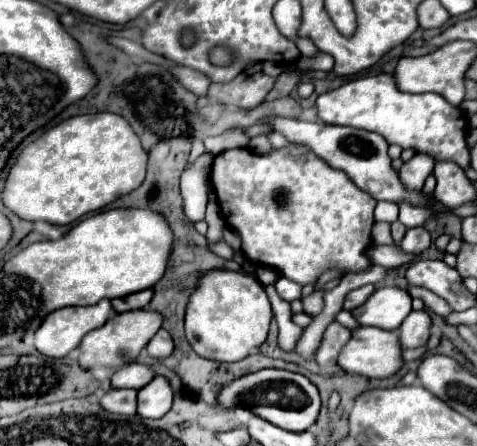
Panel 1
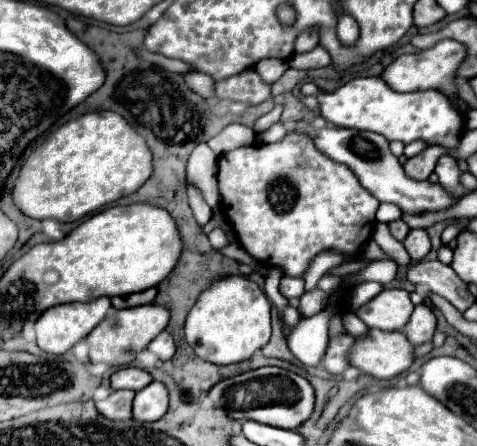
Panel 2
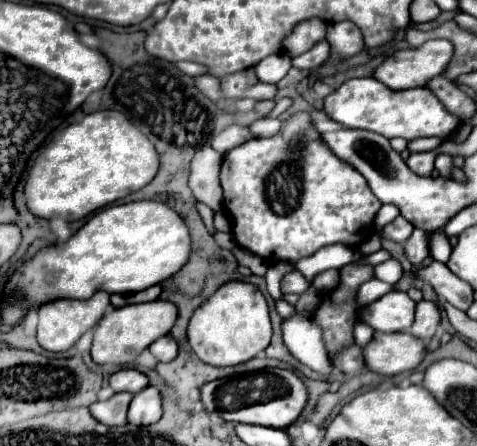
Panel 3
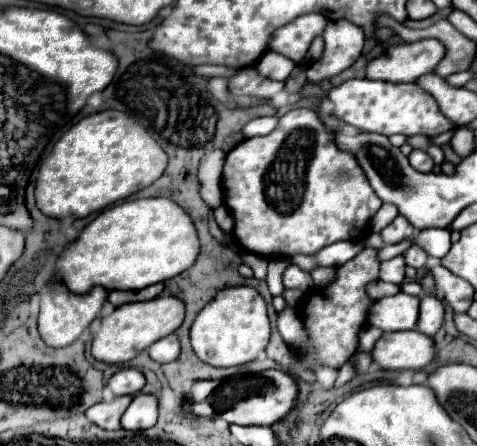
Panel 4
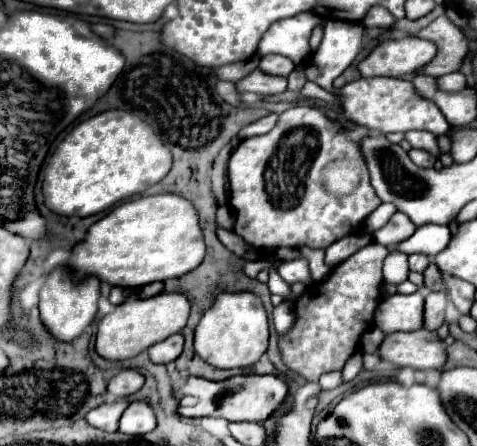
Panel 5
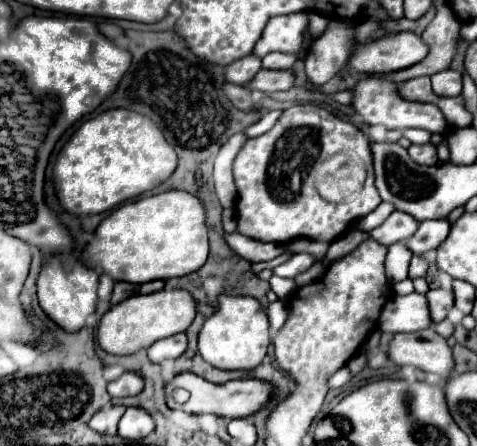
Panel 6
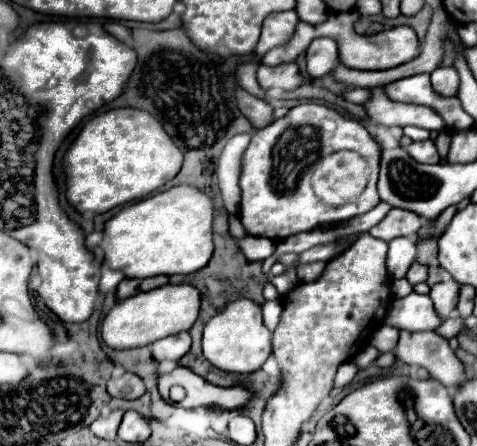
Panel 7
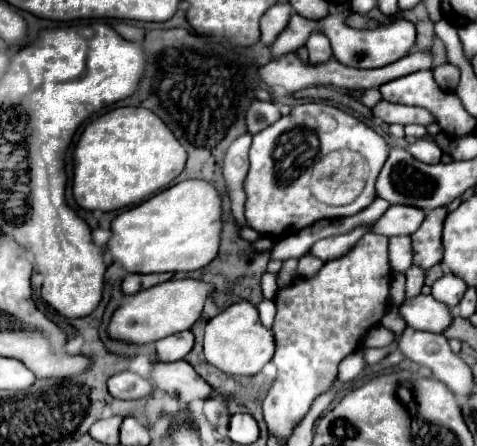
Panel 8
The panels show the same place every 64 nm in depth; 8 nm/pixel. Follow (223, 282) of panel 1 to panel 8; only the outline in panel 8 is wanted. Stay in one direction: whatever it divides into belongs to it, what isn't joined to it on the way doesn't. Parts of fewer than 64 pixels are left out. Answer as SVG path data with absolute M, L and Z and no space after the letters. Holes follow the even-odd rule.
M238 302L214 316L204 330L204 356L206 360L220 368L222 372L234 376L254 376L258 374L264 364L272 360L276 352L276 340L270 328L264 328L258 318L256 306L250 302Z

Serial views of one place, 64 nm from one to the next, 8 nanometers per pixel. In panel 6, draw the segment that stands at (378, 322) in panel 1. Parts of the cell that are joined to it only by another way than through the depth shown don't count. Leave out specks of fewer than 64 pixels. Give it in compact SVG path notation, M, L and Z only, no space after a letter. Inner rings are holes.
M424 294L394 296L380 314L380 330L384 332L418 332L432 326L428 300Z

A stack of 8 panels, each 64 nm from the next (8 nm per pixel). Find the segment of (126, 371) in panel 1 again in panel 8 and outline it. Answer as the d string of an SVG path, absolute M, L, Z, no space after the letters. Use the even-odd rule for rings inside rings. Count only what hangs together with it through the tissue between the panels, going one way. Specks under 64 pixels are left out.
M120 372L108 380L108 392L118 400L136 400L150 396L152 384L134 372Z

